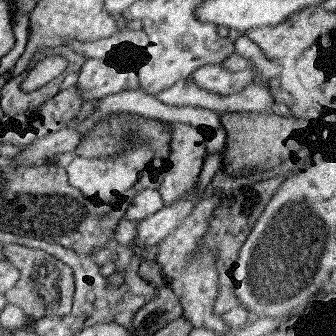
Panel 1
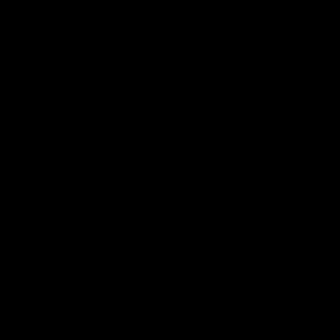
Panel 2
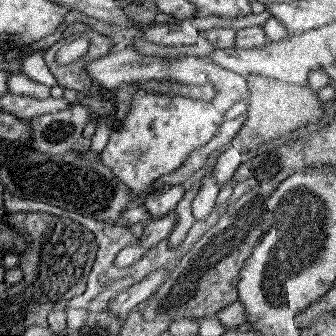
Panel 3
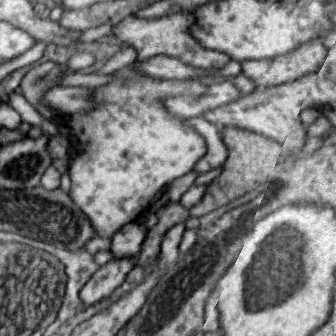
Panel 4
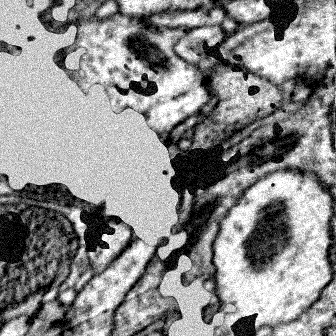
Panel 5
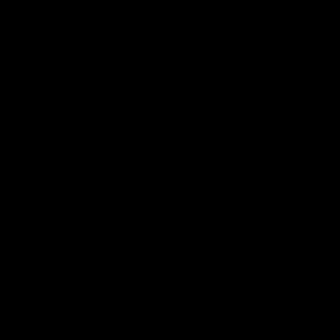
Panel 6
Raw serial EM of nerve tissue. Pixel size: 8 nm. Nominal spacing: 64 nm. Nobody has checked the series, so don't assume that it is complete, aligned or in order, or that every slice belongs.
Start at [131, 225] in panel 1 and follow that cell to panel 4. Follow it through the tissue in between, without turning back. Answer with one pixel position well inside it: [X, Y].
[97, 244]

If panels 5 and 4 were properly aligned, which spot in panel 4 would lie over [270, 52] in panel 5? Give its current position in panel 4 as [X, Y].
[277, 114]

